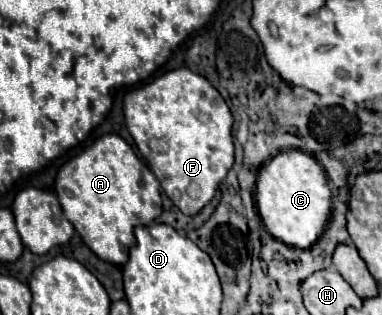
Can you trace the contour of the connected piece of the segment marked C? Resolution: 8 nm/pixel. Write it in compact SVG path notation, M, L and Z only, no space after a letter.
M286 150L276 154L258 172L256 208L266 230L286 246L308 248L326 228L332 208L332 192L328 178L318 162L302 150Z

